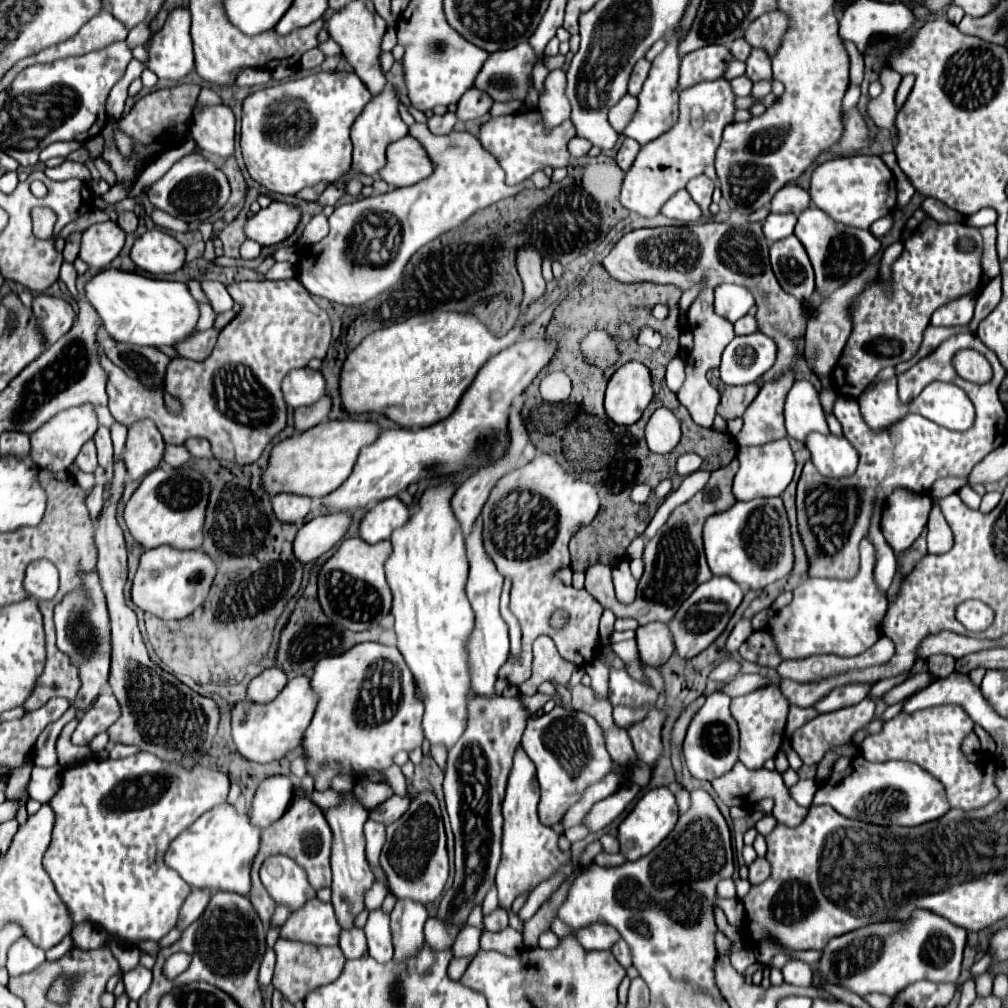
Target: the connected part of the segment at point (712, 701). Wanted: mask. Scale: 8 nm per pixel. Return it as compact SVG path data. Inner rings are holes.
M712 693L706 697L706 703L696 711L690 721L686 739L684 739L684 759L696 779L712 781L726 773L726 741L738 739L738 723L730 713L730 697L726 693Z

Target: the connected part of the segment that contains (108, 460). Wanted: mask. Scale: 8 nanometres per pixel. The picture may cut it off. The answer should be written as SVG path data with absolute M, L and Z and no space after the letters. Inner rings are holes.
M100 427L94 435L94 443L98 449L98 463L106 469L108 479L112 477L112 439L110 439L110 429Z

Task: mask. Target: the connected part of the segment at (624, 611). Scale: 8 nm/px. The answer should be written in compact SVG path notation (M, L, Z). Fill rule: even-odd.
M734 459L734 463L716 469L708 481L708 485L698 491L692 499L688 499L686 503L682 503L680 507L676 507L668 521L656 531L656 535L646 543L644 547L644 575L638 583L638 593L636 599L630 605L620 603L614 595L602 603L604 607L612 609L616 617L632 617L636 619L640 625L646 625L650 621L662 621L668 623L676 611L680 609L680 605L694 593L694 589L698 585L702 585L704 581L708 581L712 577L708 565L706 565L706 557L704 557L704 545L702 545L702 527L704 521L718 513L718 511L726 511L736 503L736 497L732 493L732 479L738 471L738 461Z

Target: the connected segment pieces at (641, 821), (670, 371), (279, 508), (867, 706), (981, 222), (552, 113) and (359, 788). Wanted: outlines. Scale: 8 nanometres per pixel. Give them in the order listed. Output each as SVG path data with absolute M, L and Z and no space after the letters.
M668 787L650 789L618 827L620 855L624 855L626 861L636 861L636 859L648 855L662 839L668 837L668 833L674 829L676 821L678 821L678 805L676 805L674 795L668 791Z
M674 357L674 359L668 363L668 367L666 367L666 383L668 383L670 391L678 393L678 389L682 387L682 381L684 381L684 377L686 377L684 369L686 369L686 365L684 365L684 359L682 359L682 357Z
M278 493L272 497L272 507L280 521L302 523L310 511L310 497L302 497L294 493Z
M866 697L864 701L856 703L856 705L850 705L850 707L844 707L844 709L838 709L838 711L832 711L832 713L822 713L818 717L814 717L812 721L808 721L806 725L802 725L800 729L794 731L792 739L790 739L790 745L792 749L798 753L798 757L804 761L804 765L816 765L820 763L820 759L824 757L824 753L834 747L834 745L844 745L850 741L850 737L864 729L872 719L874 719L874 701L870 697Z
M986 207L986 209L980 209L978 213L974 215L968 215L966 217L966 223L972 225L972 227L986 227L986 225L994 225L996 223L996 211Z
M562 69L550 71L550 75L546 77L544 83L546 83L546 93L540 95L538 111L540 111L540 115L544 119L544 127L548 131L570 119L570 103L564 95L566 73Z
M360 779L354 785L354 793L366 809L372 809L372 807L376 807L382 801L392 797L392 789L386 783L374 783L374 781L368 781L368 779Z

